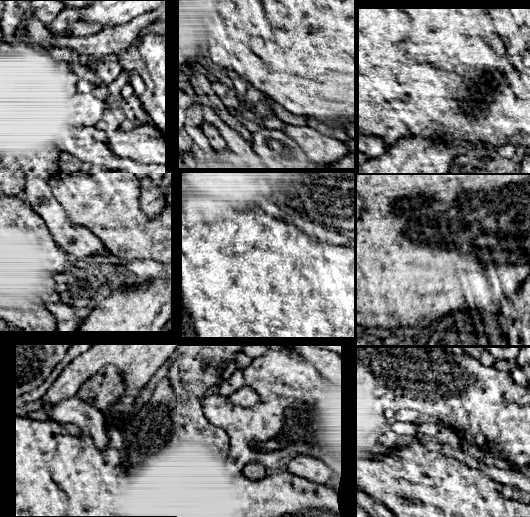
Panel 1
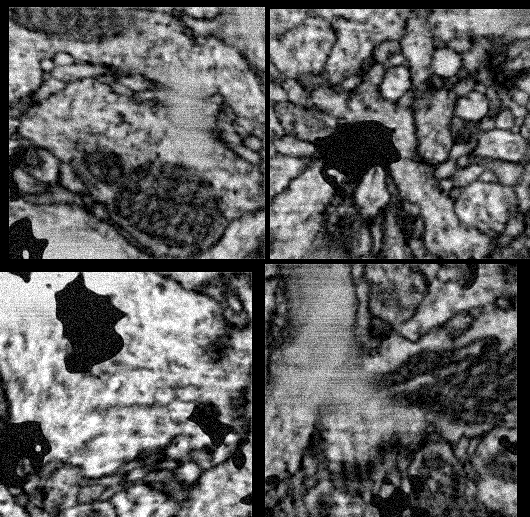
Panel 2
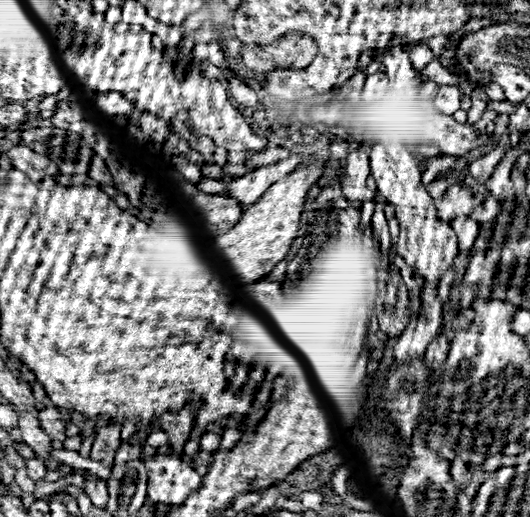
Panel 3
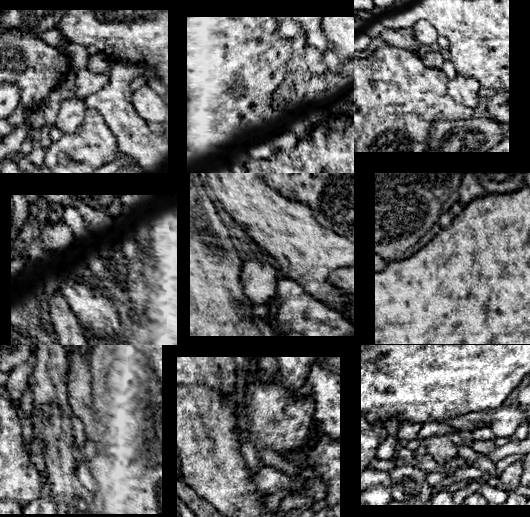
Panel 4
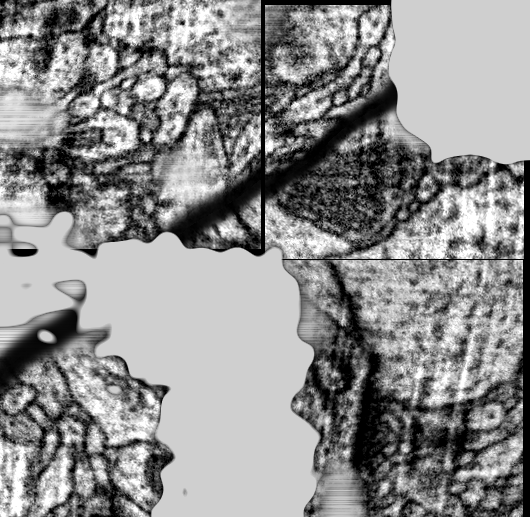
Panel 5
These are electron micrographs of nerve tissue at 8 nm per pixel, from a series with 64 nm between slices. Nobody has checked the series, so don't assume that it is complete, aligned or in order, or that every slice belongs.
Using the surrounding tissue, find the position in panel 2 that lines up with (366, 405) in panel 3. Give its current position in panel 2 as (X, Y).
(375, 386)

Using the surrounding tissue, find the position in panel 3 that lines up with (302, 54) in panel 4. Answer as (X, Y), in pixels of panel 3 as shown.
(224, 26)

